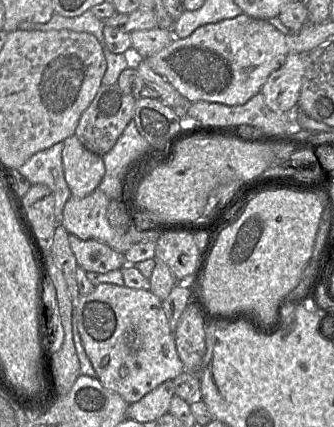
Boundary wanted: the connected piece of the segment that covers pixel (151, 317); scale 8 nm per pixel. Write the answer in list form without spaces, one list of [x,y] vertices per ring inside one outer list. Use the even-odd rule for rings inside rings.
[[[101,283],[90,294],[73,300],[72,318],[76,320],[78,333],[96,377],[105,388],[118,393],[128,404],[139,401],[164,381],[173,380],[185,372],[162,301],[150,290]]]

